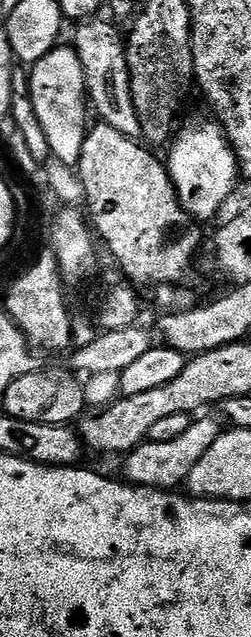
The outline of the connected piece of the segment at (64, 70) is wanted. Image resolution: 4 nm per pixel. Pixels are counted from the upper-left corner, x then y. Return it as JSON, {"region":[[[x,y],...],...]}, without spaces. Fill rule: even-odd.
{"region":[[[57,47],[50,50],[41,61],[31,66],[30,80],[34,111],[38,111],[38,123],[42,123],[42,131],[46,131],[52,157],[71,167],[79,166],[82,143],[90,128],[90,105],[86,100],[82,63],[75,49]]]}

